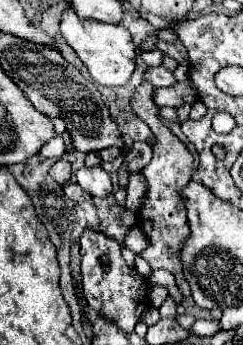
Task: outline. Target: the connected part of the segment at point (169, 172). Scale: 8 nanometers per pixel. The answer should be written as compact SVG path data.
M141 82L139 88L135 90L133 98L131 98L131 108L133 112L147 122L147 126L151 128L151 132L155 134L155 144L153 144L153 158L151 162L141 170L149 182L149 190L145 196L145 206L139 210L137 214L137 222L139 228L147 234L149 238L149 248L141 252L141 256L151 264L153 270L163 268L169 270L175 276L177 288L181 290L183 296L189 294L189 284L183 276L183 266L181 266L181 248L183 242L189 238L189 224L187 224L187 212L181 200L181 188L191 180L191 170L193 170L193 154L187 150L187 146L161 122L159 116L159 106L153 104L153 84L149 82Z

